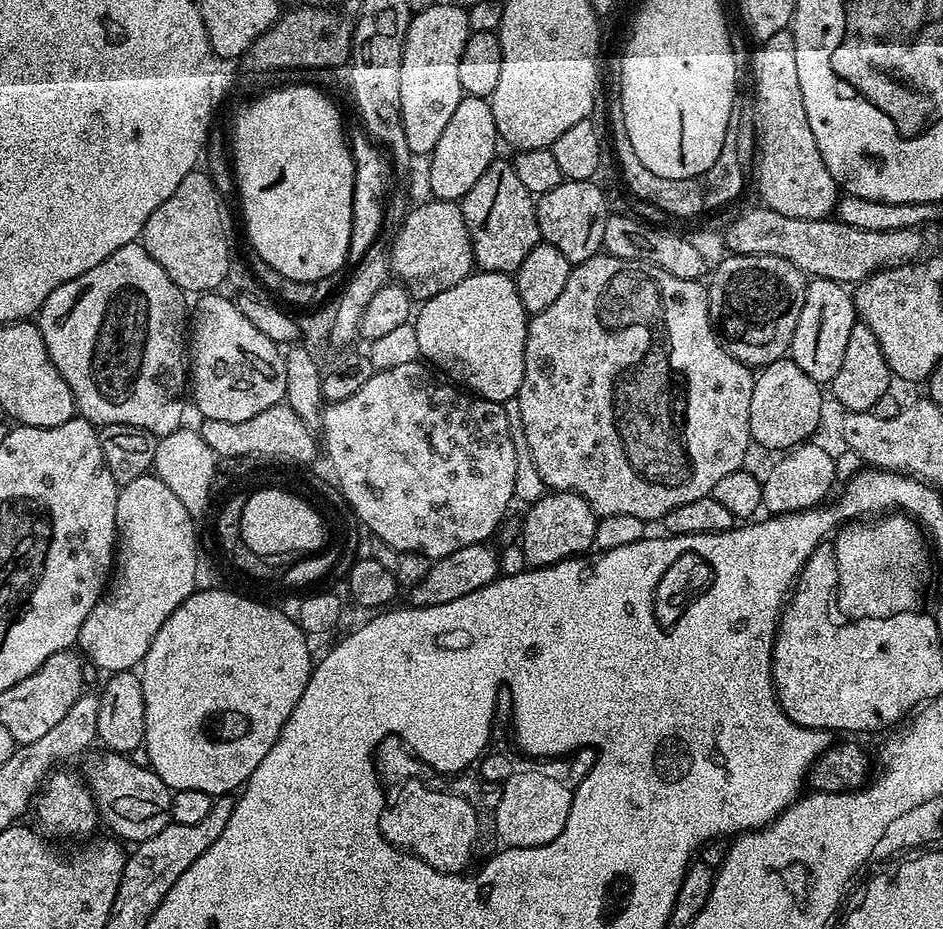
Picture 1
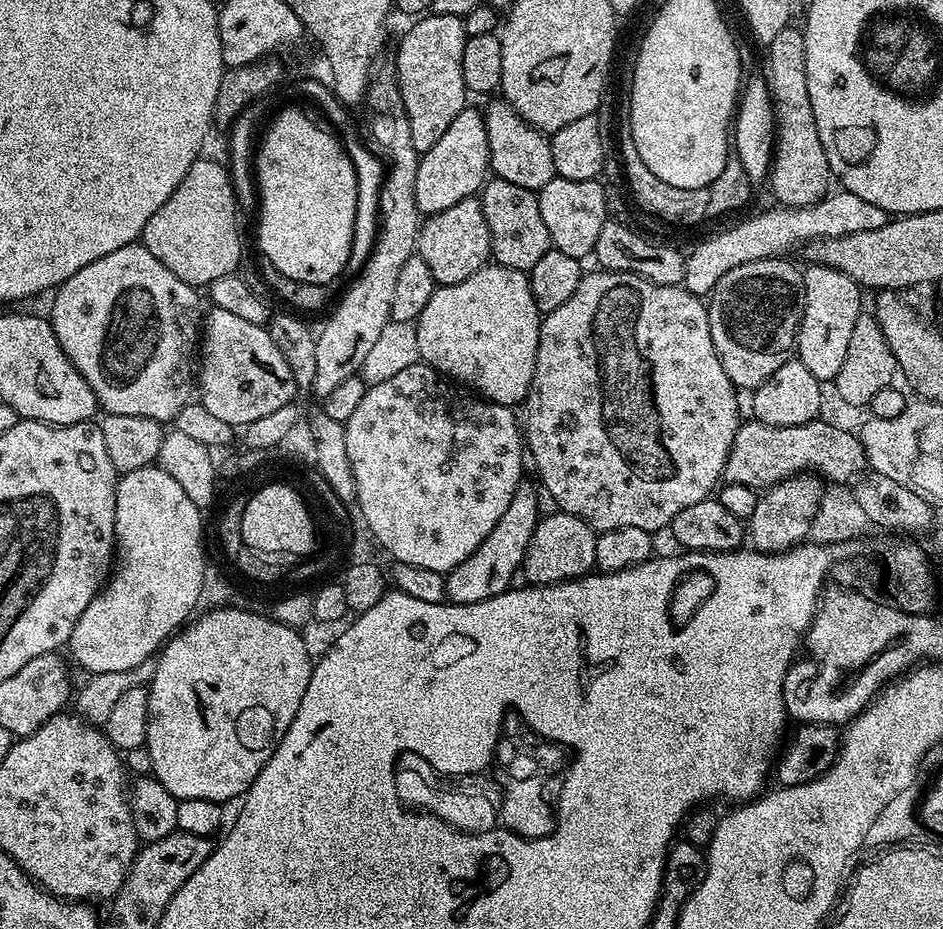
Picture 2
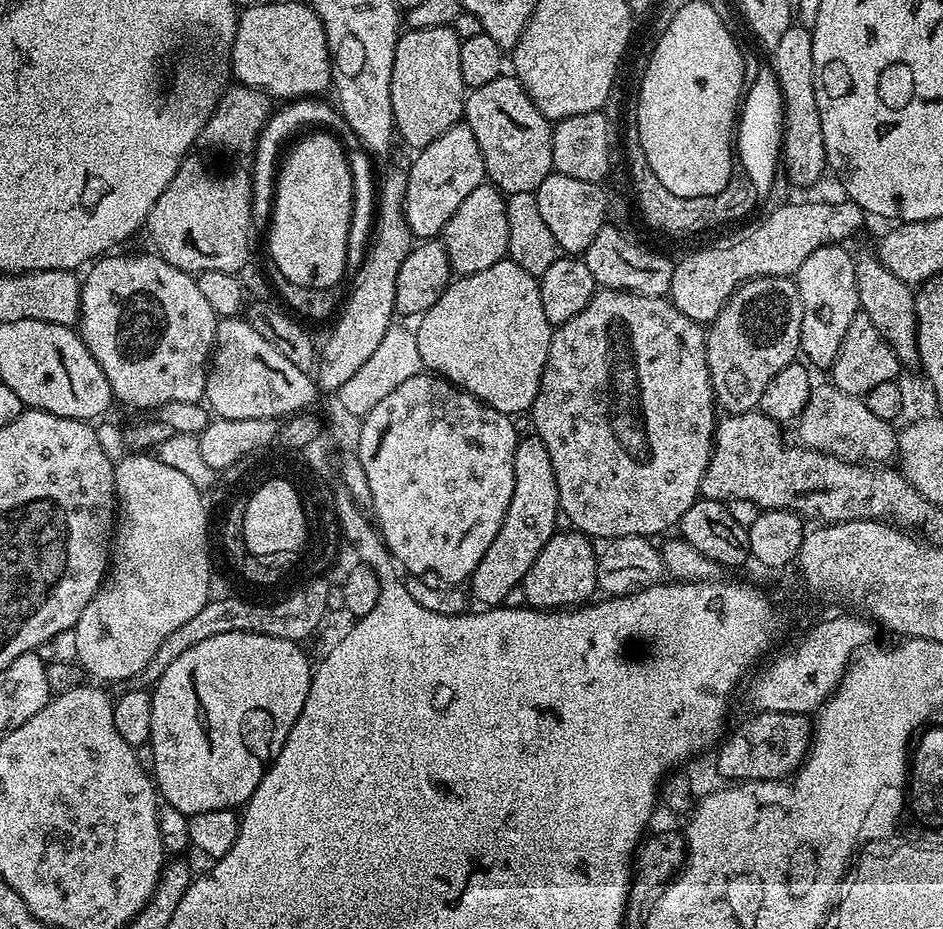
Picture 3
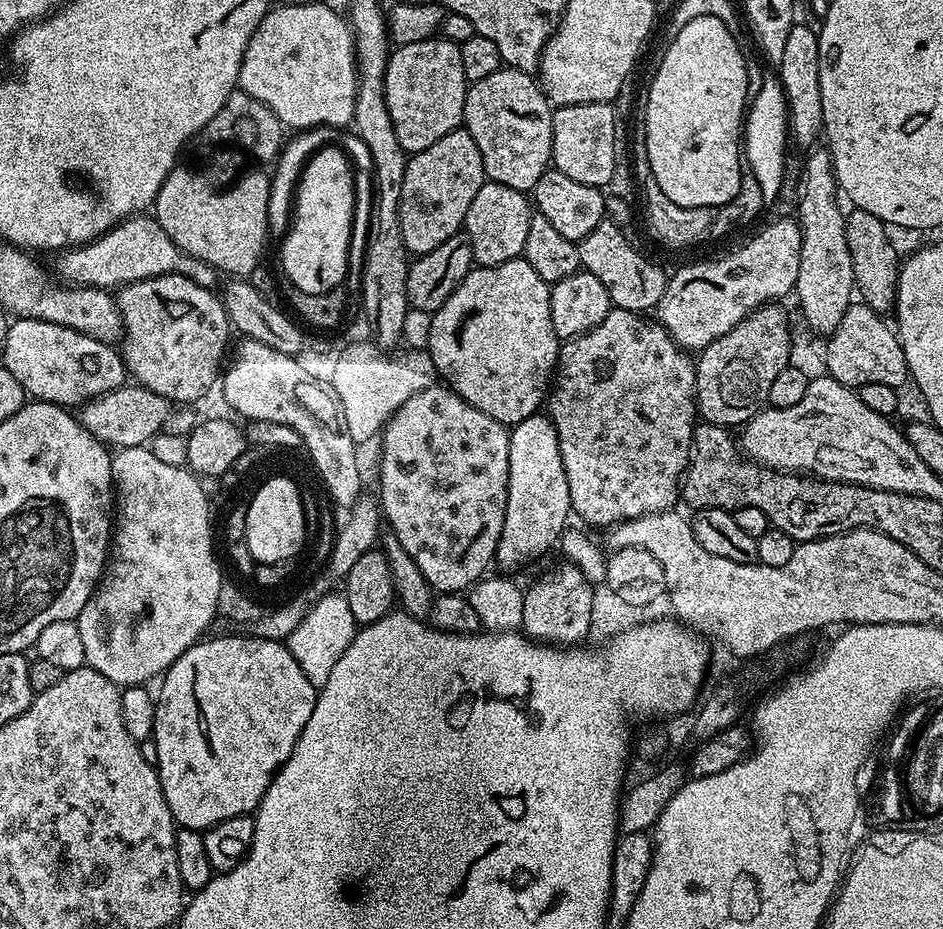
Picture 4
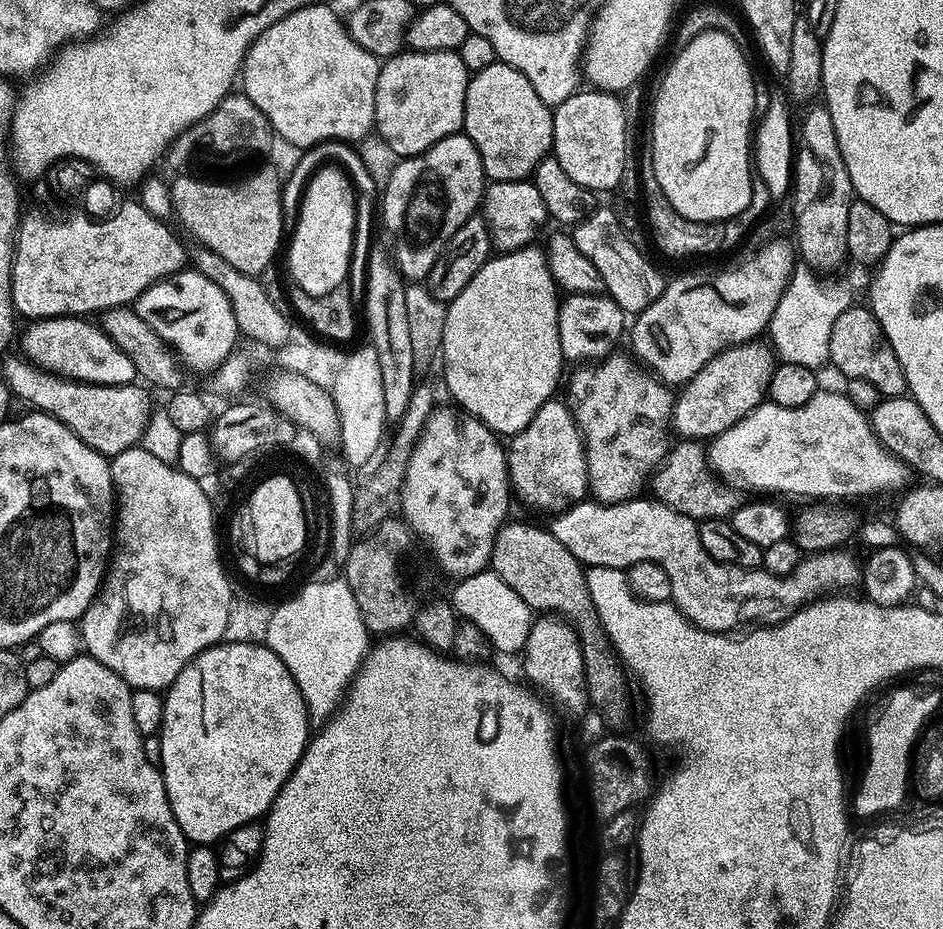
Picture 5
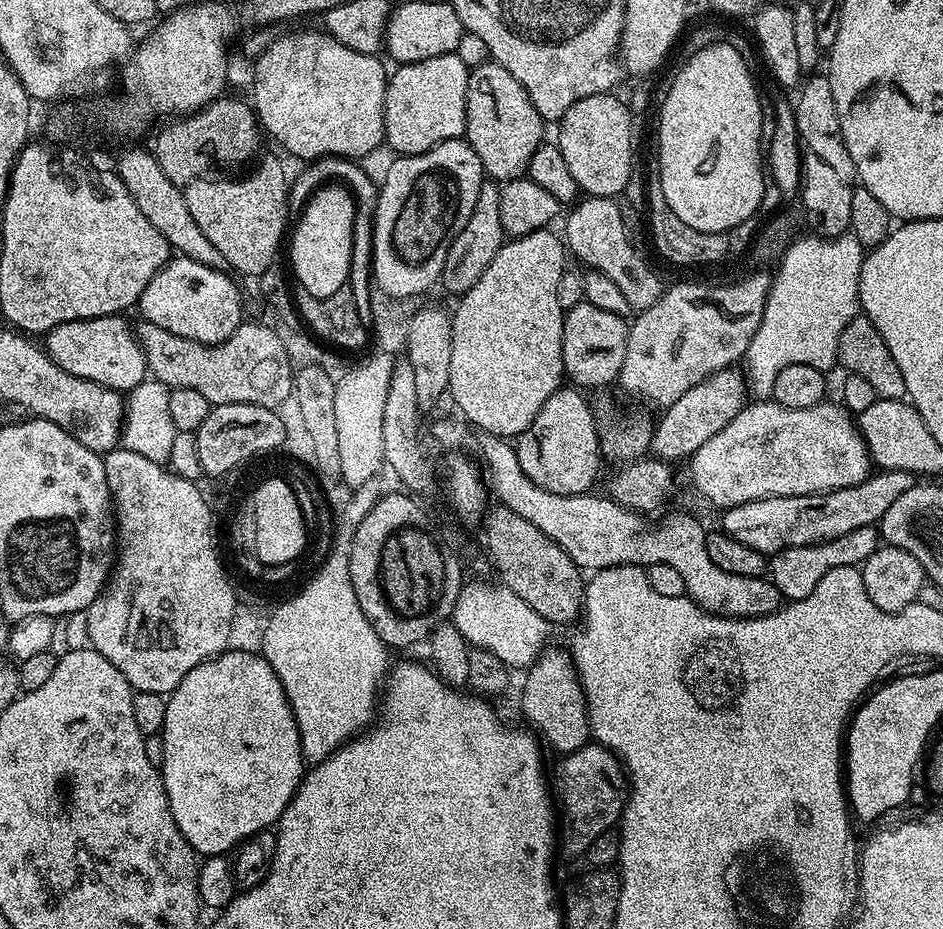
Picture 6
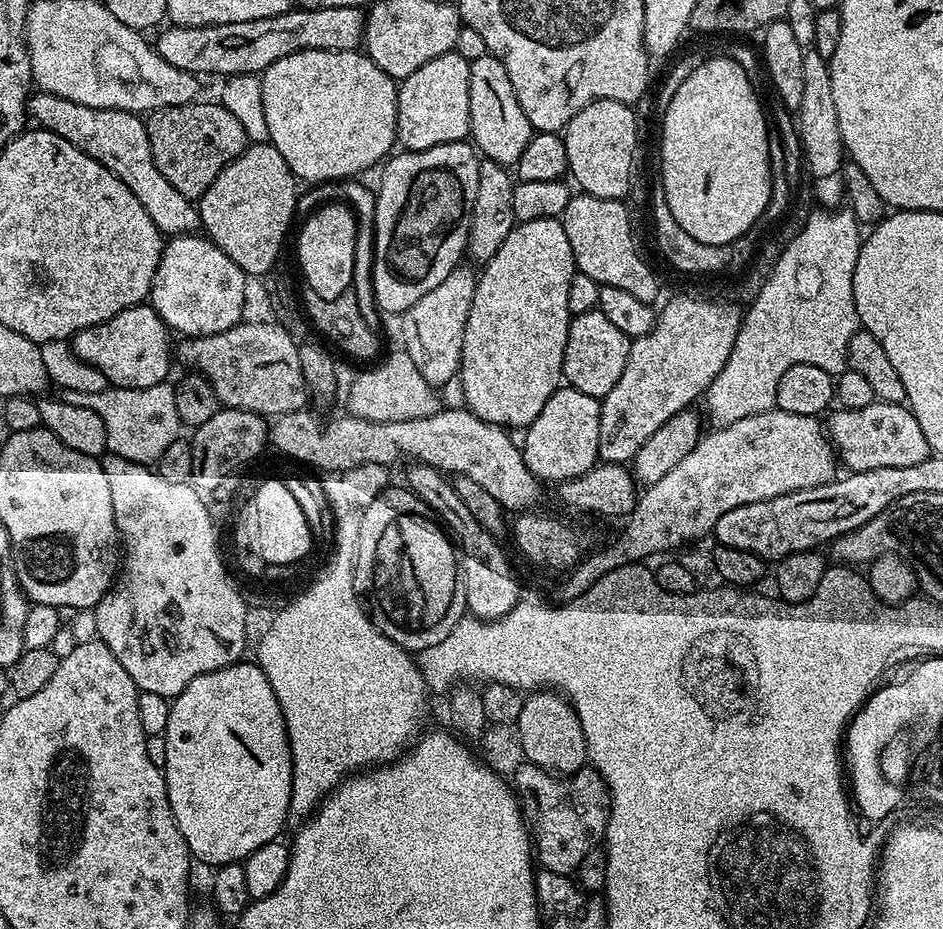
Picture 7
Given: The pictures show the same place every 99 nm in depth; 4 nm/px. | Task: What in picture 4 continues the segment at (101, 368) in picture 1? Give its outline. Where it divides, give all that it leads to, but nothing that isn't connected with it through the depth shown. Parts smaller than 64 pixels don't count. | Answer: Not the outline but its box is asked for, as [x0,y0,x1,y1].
[114,274,230,406]

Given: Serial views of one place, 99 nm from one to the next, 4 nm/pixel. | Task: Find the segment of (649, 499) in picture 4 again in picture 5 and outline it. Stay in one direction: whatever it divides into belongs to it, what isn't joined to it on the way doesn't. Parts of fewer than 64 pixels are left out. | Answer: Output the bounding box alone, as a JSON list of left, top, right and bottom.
[566,354,674,504]

